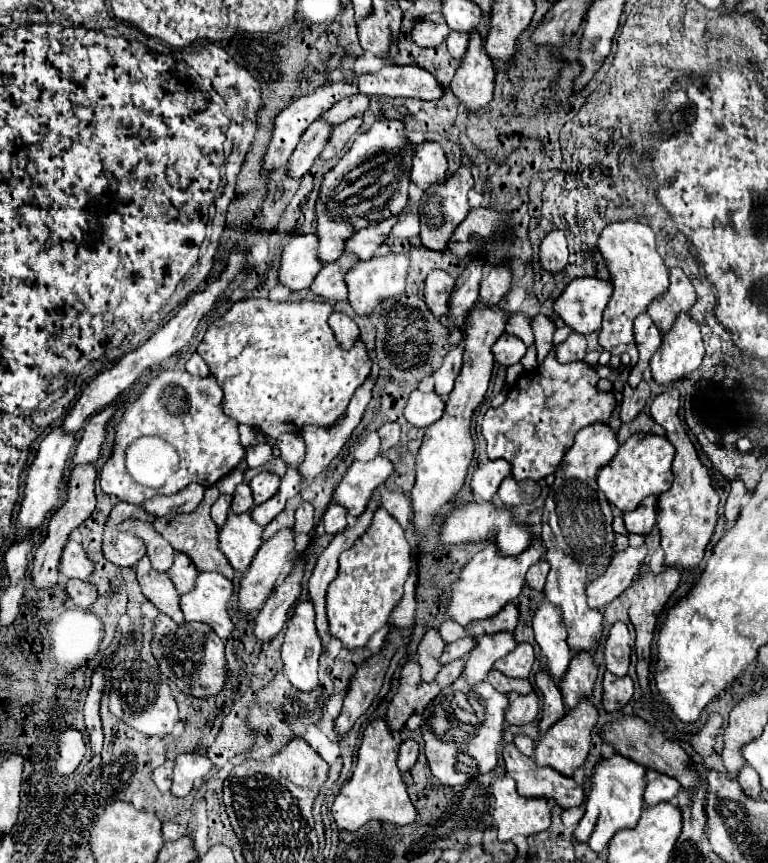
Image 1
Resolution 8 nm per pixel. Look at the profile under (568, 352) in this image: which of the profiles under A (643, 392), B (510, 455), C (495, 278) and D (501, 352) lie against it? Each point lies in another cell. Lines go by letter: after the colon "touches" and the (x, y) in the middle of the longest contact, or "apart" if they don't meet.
A: apart
B: touches (564, 363)
C: apart
D: apart

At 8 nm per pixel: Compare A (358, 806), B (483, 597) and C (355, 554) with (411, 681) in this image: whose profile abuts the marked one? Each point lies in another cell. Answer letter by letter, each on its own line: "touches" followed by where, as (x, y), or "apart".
A: touches (387, 724)
B: apart
C: apart

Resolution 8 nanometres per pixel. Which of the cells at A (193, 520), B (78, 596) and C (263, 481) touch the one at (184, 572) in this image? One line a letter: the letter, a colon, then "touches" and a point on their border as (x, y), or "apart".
A: touches (190, 559)
B: apart
C: apart

